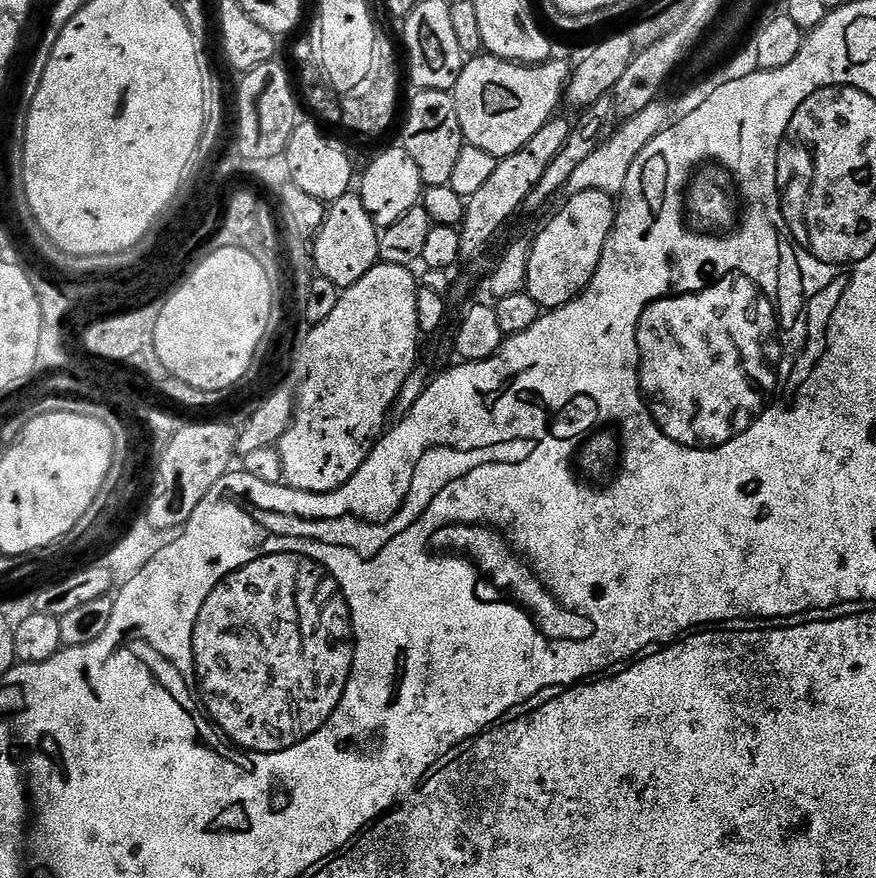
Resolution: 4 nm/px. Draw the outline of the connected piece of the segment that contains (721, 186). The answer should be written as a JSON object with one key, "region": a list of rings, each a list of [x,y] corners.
{"region":[[[701,158],[698,166],[688,171],[688,177],[680,187],[680,197],[680,225],[696,240],[731,242],[740,236],[744,220],[748,220],[748,199],[740,188],[738,170],[726,170],[719,158]]]}

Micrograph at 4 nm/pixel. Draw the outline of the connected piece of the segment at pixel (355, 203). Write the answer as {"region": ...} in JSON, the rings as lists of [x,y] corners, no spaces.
{"region":[[[349,190],[342,198],[331,201],[324,214],[324,225],[314,242],[312,263],[315,271],[322,278],[334,282],[341,290],[354,286],[354,282],[361,280],[380,260],[380,232],[376,223],[370,218],[366,206],[362,202],[359,191]]]}

